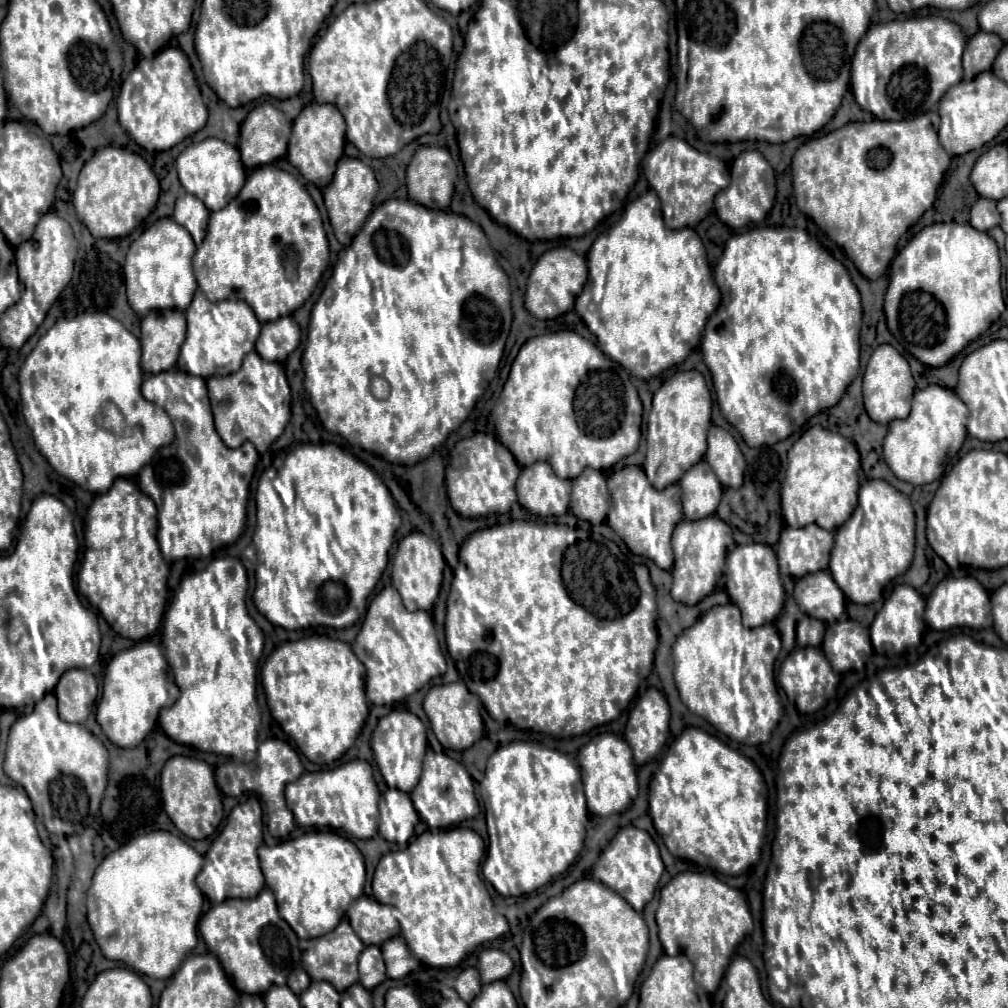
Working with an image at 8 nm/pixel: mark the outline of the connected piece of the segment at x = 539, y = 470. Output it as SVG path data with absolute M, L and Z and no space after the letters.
M535 462L521 470L517 480L519 504L537 516L561 516L569 508L571 480L557 478L547 462Z

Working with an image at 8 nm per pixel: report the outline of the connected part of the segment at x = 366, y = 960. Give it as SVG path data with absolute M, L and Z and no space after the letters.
M367 946L359 956L359 976L361 984L367 990L373 990L377 984L381 984L385 976L385 964L381 958L381 950L377 946Z

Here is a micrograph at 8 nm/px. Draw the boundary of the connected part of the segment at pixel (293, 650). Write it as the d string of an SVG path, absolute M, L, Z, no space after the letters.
M309 636L297 642L285 642L263 664L261 684L271 716L297 744L301 754L315 764L331 764L339 760L351 748L369 716L369 704L365 696L365 666L361 666L351 646L341 640L333 640L327 636Z

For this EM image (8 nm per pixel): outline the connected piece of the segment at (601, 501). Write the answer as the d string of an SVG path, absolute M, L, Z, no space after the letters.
M583 470L581 476L573 480L571 492L571 512L579 520L587 520L591 524L605 522L609 508L609 492L605 484L605 476L599 470Z

